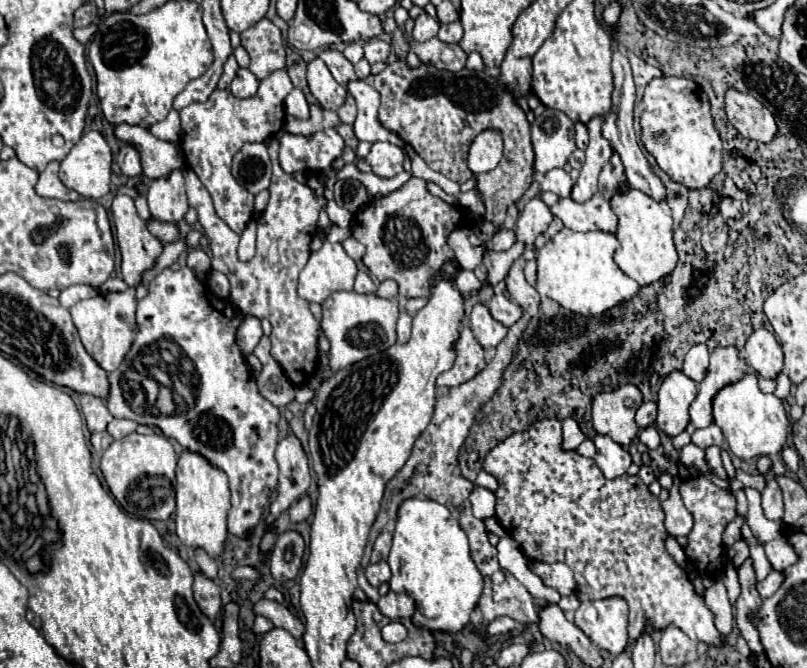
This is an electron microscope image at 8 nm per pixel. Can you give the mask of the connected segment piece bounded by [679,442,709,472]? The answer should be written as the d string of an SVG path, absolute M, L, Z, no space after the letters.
M693 442L687 444L687 446L681 450L679 458L681 458L681 462L683 462L685 466L695 466L695 468L699 468L701 472L709 472L707 462L705 462L705 452L703 452L701 448L697 448Z

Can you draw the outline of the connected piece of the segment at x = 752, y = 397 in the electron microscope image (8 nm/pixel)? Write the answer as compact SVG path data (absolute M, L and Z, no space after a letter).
M747 374L739 384L731 384L719 392L713 400L713 418L721 428L729 450L741 458L751 460L757 456L775 456L787 444L789 420L783 408L783 402L777 396L763 394L757 386L757 378Z

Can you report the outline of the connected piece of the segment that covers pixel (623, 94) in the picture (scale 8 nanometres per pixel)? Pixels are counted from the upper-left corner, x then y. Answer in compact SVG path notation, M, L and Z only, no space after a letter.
M613 40L613 62L611 62L611 72L613 72L613 94L611 94L611 112L607 116L607 122L603 126L603 136L613 144L615 152L619 154L623 166L625 166L625 176L627 182L633 188L639 188L641 192L647 192L647 196L655 198L655 200L663 200L665 196L665 188L661 184L661 180L651 172L649 162L645 158L645 154L641 152L641 148L637 146L637 138L633 132L633 104L635 104L635 84L633 84L633 76L631 76L631 66L625 54L619 52L617 48L617 40Z

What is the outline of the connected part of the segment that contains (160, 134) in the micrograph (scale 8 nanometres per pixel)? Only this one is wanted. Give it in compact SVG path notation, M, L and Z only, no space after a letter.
M171 110L171 112L167 114L167 118L161 120L161 122L157 122L157 124L153 124L153 126L149 128L149 132L151 132L155 138L159 138L159 140L165 140L165 142L173 142L173 144L177 144L179 138L181 138L179 112L177 112L177 110Z

